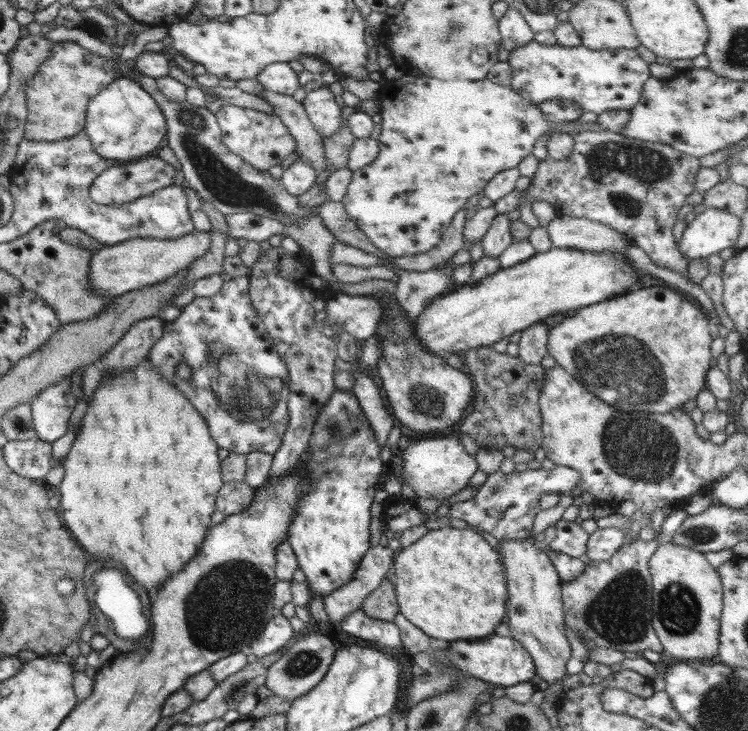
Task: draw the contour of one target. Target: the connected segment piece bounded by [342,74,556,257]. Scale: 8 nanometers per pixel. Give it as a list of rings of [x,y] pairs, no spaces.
[[[404,74],[399,79],[386,80],[378,99],[382,116],[378,156],[370,164],[352,171],[342,204],[371,244],[388,256],[427,253],[440,243],[454,215],[465,208],[470,196],[485,190],[496,173],[517,167],[525,156],[532,154],[534,143],[546,131],[556,130],[556,125],[544,118],[539,105],[520,96],[510,85],[500,86],[488,79],[446,81]]]

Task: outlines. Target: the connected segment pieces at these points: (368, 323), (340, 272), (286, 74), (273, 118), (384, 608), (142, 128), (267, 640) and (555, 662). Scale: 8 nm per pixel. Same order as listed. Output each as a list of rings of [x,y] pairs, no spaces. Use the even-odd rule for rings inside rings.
[[[337,293],[327,302],[326,313],[328,313],[328,319],[338,324],[350,336],[354,336],[355,340],[366,340],[376,334],[377,325],[383,321],[383,305],[377,301],[374,297]]]
[[[330,263],[331,274],[333,278],[342,283],[360,283],[371,279],[386,280],[397,284],[399,274],[391,268],[382,266],[372,266],[371,268],[361,268],[351,266],[346,263]]]
[[[272,62],[266,65],[256,78],[264,88],[273,90],[275,93],[292,96],[300,83],[298,83],[298,73],[294,72],[288,63]]]
[[[225,102],[215,116],[223,133],[223,143],[228,150],[258,170],[268,171],[272,166],[280,165],[282,160],[295,152],[294,138],[290,136],[284,122],[275,114],[242,108]]]
[[[392,571],[384,577],[384,580],[373,590],[362,603],[361,609],[370,617],[393,622],[399,612],[397,596],[395,594],[395,576]]]
[[[118,76],[88,101],[83,130],[98,156],[106,161],[128,162],[145,158],[150,152],[159,150],[159,144],[167,133],[167,124],[156,100],[142,89],[140,83]]]
[[[276,612],[266,623],[262,634],[251,644],[249,653],[255,654],[260,659],[272,654],[286,646],[286,643],[294,636],[289,618]]]
[[[531,538],[504,539],[499,550],[508,586],[506,622],[512,637],[530,654],[536,675],[548,684],[567,676],[566,663],[571,657],[571,646],[565,634],[564,609],[558,573],[548,553],[538,549]]]

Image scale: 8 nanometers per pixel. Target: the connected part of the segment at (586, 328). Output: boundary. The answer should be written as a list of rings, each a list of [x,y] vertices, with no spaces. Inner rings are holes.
[[[658,286],[602,301],[578,309],[576,316],[565,318],[550,329],[546,348],[556,360],[556,365],[564,368],[591,394],[624,416],[670,412],[681,408],[688,400],[696,399],[706,387],[706,376],[712,360],[710,346],[714,339],[709,331],[709,320],[704,318],[701,310],[677,292]]]

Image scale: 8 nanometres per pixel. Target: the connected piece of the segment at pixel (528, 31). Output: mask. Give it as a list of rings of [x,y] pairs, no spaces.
[[[509,7],[504,16],[495,23],[499,25],[501,47],[506,51],[511,52],[533,41],[535,34],[518,9]]]

